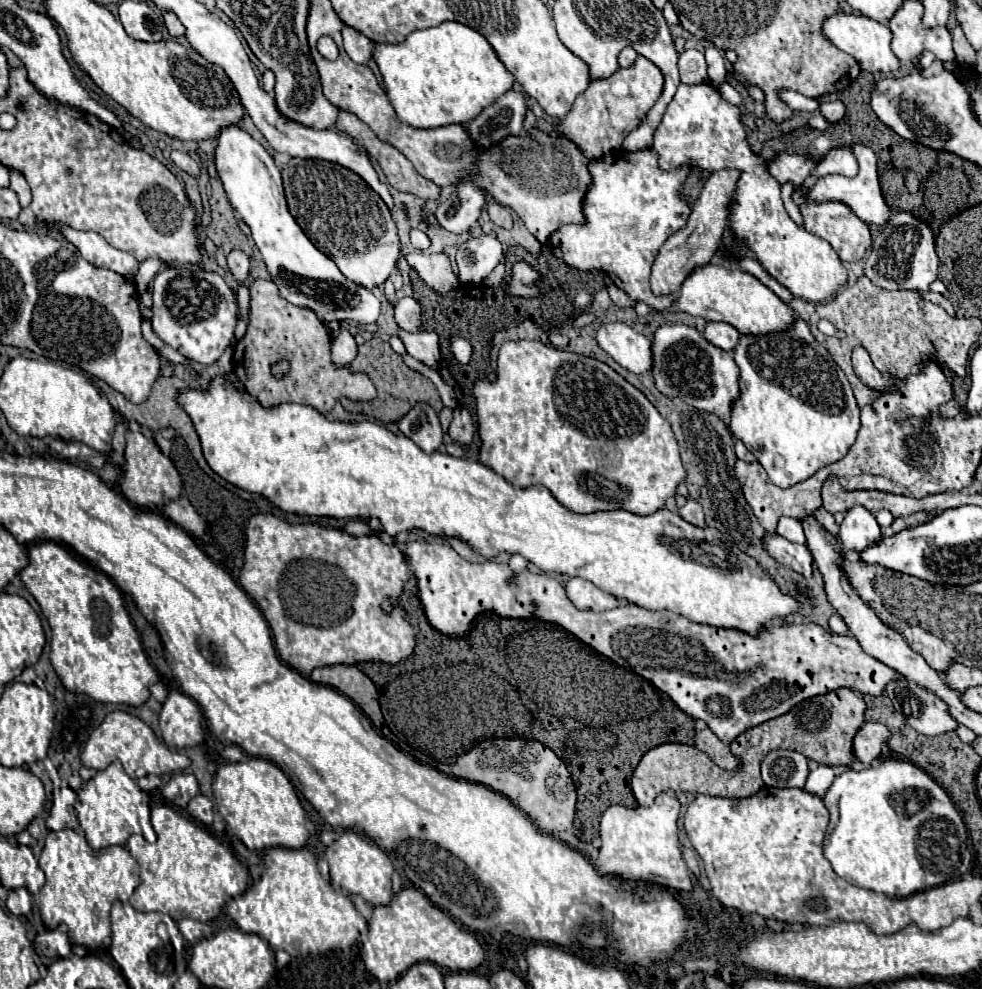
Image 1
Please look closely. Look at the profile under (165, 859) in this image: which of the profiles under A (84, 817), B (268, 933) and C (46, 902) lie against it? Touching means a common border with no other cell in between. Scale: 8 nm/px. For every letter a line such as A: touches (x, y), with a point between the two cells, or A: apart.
A: touches (152, 828)
B: touches (233, 897)
C: touches (139, 870)

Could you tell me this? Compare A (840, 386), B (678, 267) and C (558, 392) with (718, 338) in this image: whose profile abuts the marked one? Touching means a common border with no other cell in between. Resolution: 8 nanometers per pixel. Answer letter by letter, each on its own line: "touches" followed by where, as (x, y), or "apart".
A: touches (737, 343)
B: apart
C: apart

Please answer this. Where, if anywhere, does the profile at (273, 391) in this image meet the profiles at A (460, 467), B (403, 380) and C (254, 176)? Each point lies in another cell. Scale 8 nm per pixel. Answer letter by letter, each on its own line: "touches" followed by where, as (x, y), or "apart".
A: touches (283, 402)
B: touches (370, 399)
C: touches (294, 303)

